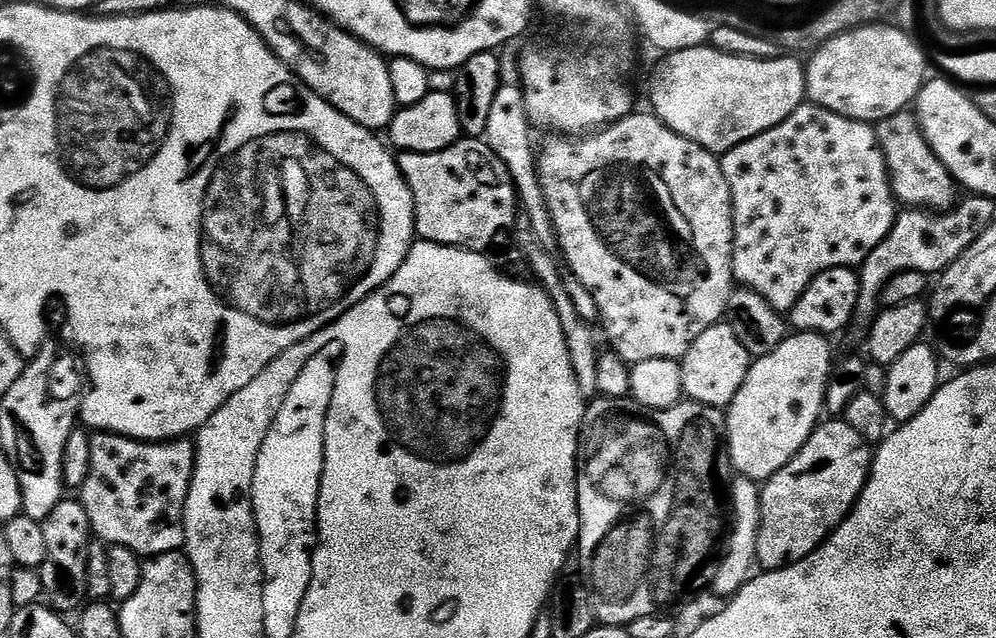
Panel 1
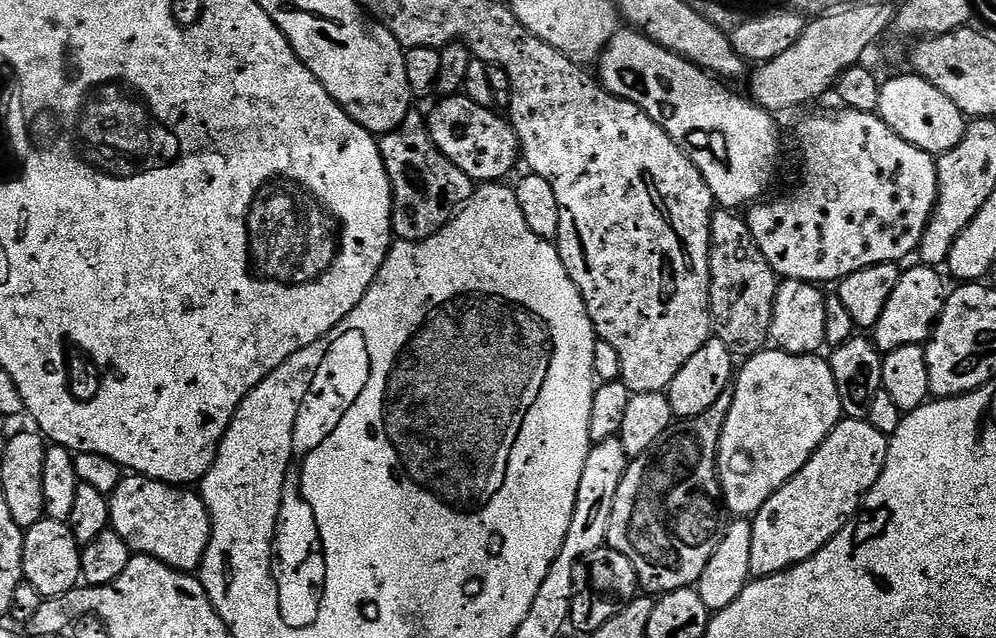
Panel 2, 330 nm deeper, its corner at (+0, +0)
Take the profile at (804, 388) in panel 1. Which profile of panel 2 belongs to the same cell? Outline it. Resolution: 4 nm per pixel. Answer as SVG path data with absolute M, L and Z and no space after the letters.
M765 350L749 356L739 365L731 389L732 405L720 435L720 491L727 511L736 518L751 518L758 509L818 450L818 446L842 419L838 386L834 386L832 365L823 355L795 356L779 350Z

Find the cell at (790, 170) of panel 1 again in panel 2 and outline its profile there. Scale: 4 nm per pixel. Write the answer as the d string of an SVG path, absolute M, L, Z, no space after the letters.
M844 108L839 111L832 112L829 116L808 116L797 126L796 144L800 147L800 185L793 192L788 192L777 200L765 199L763 202L757 202L746 212L750 234L754 234L754 242L758 242L758 250L762 250L766 262L770 262L777 277L785 280L807 280L810 284L824 286L827 280L833 280L833 282L845 280L850 274L863 268L879 264L900 264L911 252L913 255L919 249L922 234L930 222L932 211L936 208L938 174L933 153L923 152L918 146L894 134L894 130L890 130L890 126L886 126L886 122L880 119L877 113L859 112L853 108Z

